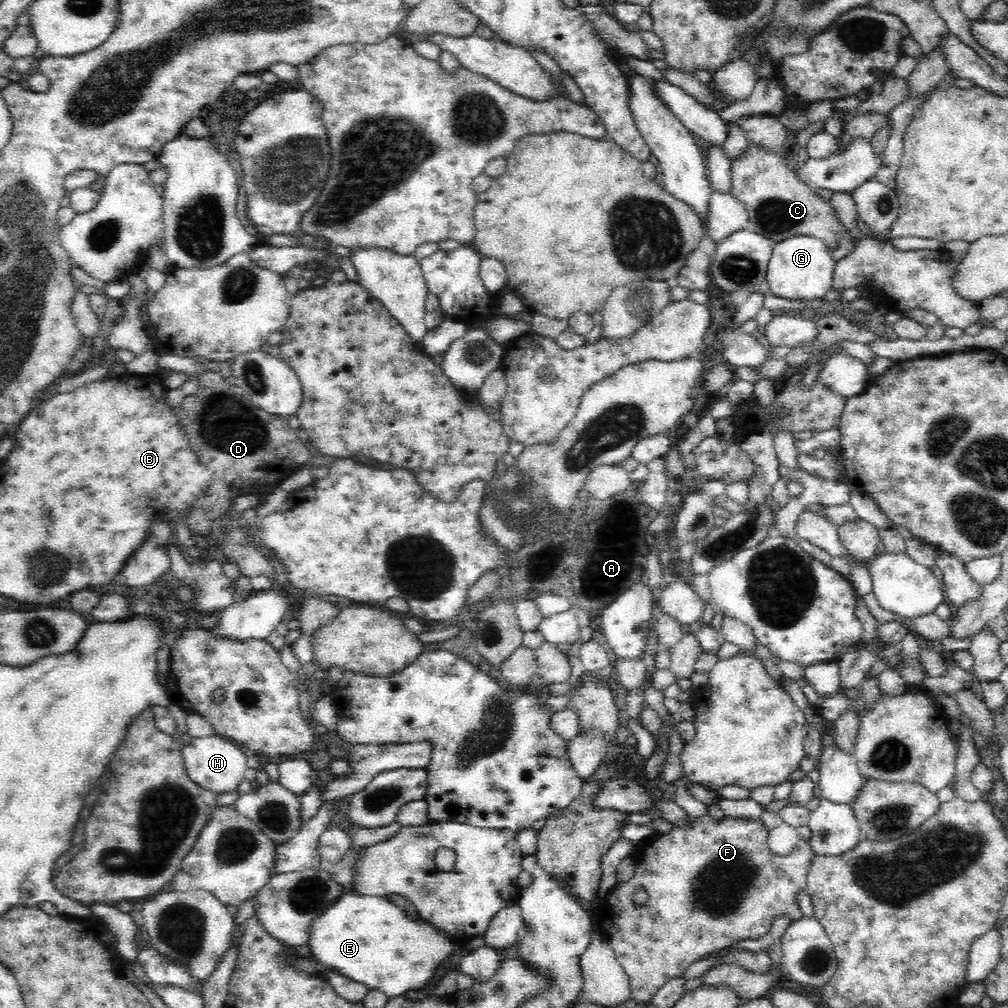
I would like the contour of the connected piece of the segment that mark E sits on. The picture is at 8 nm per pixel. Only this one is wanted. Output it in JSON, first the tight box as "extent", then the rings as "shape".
{"extent":[307,893,462,999],"shape":[[[346,893],[334,904],[330,904],[324,910],[324,914],[312,920],[307,945],[315,959],[323,965],[337,970],[340,975],[348,979],[364,984],[369,990],[380,990],[392,999],[403,996],[410,990],[422,990],[434,976],[439,963],[447,960],[462,947],[460,942],[439,932],[430,923],[424,920],[414,922],[412,918],[406,916],[406,912],[386,902],[384,898],[378,896],[366,898],[366,896]]]}

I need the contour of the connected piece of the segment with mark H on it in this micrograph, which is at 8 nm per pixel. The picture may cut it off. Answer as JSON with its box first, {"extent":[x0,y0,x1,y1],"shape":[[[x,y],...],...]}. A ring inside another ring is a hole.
{"extent":[182,734,248,794],"shape":[[[218,734],[214,736],[191,737],[190,741],[182,748],[182,759],[186,766],[188,777],[202,787],[220,794],[222,792],[234,792],[240,786],[248,770],[246,758],[248,752],[240,745]]]}

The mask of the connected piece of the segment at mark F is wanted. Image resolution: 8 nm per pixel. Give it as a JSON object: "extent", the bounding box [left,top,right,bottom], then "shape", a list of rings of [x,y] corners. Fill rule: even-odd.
{"extent":[594,813,817,1004],"shape":[[[709,813],[698,817],[688,815],[687,819],[689,822],[687,825],[683,827],[674,825],[669,834],[652,834],[647,836],[642,844],[638,844],[642,852],[634,852],[634,854],[630,856],[636,862],[634,876],[632,876],[628,882],[617,884],[613,887],[607,897],[602,901],[602,904],[594,909],[594,914],[600,921],[598,930],[601,931],[604,940],[614,949],[618,962],[626,971],[628,979],[630,980],[630,991],[632,991],[631,1000],[636,1004],[649,1002],[664,984],[667,984],[674,978],[682,976],[684,970],[686,970],[690,964],[694,964],[694,962],[698,962],[698,960],[702,960],[702,958],[707,958],[717,950],[719,951],[730,945],[738,944],[740,940],[764,936],[771,929],[772,924],[774,924],[777,918],[786,916],[791,921],[798,921],[804,917],[796,897],[802,891],[807,892],[807,877],[810,871],[810,865],[812,865],[812,860],[817,856],[806,839],[801,838],[796,848],[794,848],[794,851],[788,854],[788,856],[777,856],[770,851],[768,845],[769,830],[764,827],[761,819],[746,820],[728,815],[717,819]],[[638,889],[644,889],[649,897],[642,906],[634,903],[634,894],[636,894],[636,890]]]}

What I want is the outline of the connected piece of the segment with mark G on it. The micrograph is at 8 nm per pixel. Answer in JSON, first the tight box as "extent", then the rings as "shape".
{"extent":[766,236,834,300],"shape":[[[794,236],[782,242],[774,243],[774,250],[768,262],[766,281],[768,289],[777,297],[814,300],[823,298],[834,284],[834,260],[826,243],[811,236]]]}

